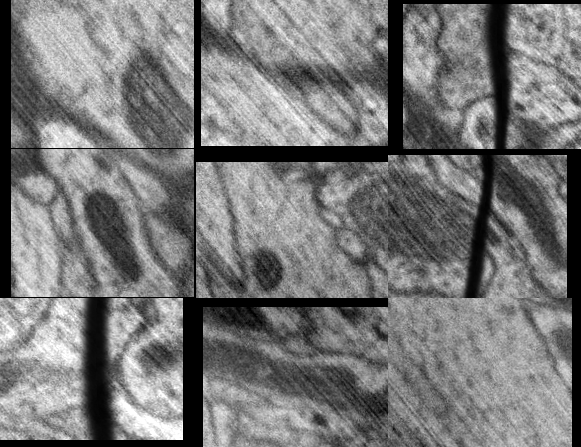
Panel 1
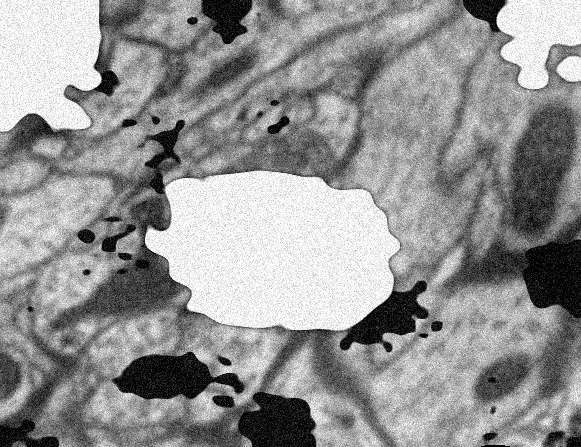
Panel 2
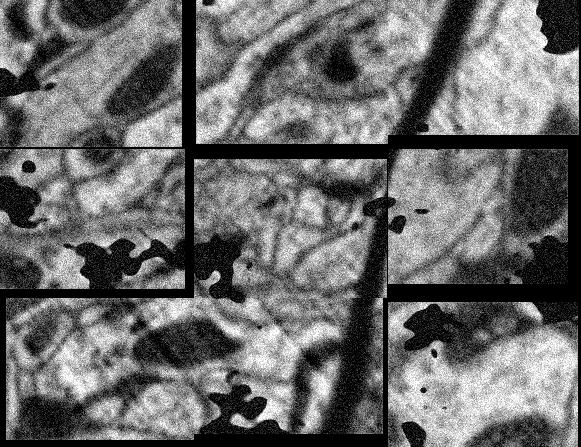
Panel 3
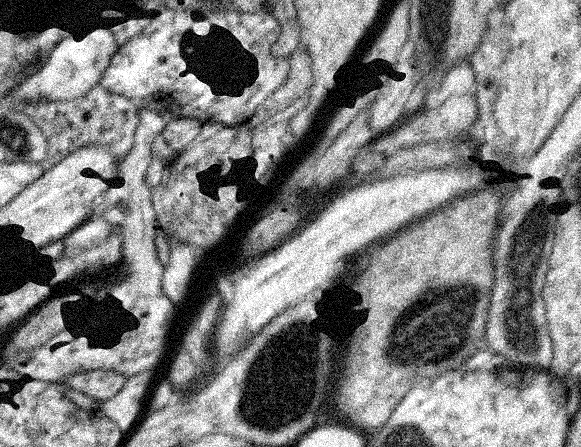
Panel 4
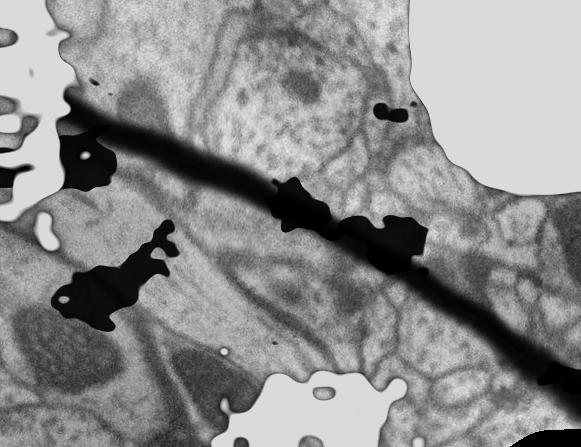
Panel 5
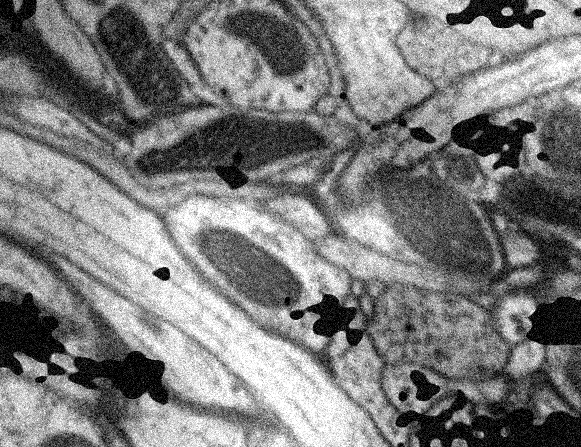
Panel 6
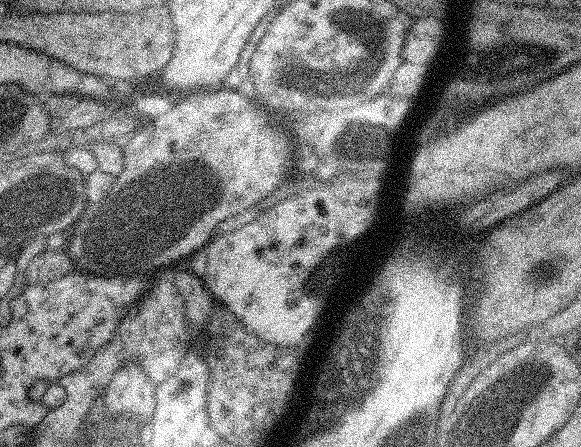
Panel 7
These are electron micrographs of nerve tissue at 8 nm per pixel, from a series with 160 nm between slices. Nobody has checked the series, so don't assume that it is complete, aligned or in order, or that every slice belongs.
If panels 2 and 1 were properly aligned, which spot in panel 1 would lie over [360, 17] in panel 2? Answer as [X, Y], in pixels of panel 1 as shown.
[330, 355]

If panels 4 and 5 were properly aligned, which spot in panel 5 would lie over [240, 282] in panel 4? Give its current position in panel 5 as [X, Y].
[268, 326]

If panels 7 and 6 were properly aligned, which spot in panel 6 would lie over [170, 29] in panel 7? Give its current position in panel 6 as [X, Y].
[392, 28]

